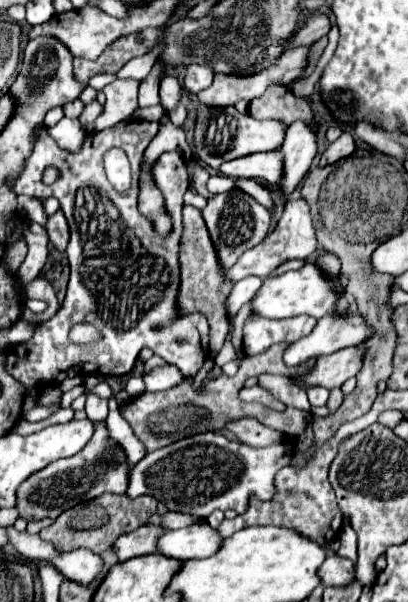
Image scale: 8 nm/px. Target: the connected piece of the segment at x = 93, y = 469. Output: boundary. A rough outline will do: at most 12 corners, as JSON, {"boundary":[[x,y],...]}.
{"boundary":[[96,422],[84,450],[18,486],[24,520],[124,494],[122,448]]}

